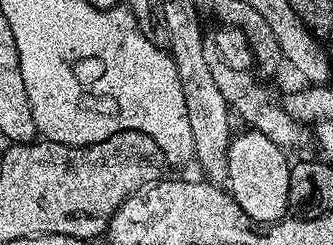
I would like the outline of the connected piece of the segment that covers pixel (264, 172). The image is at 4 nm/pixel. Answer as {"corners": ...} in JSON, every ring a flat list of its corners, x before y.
{"corners":[[244,131,228,142,227,192,231,193,238,207,259,221,280,221,289,216,288,196,290,195,289,154,280,149,266,135,255,131]]}

